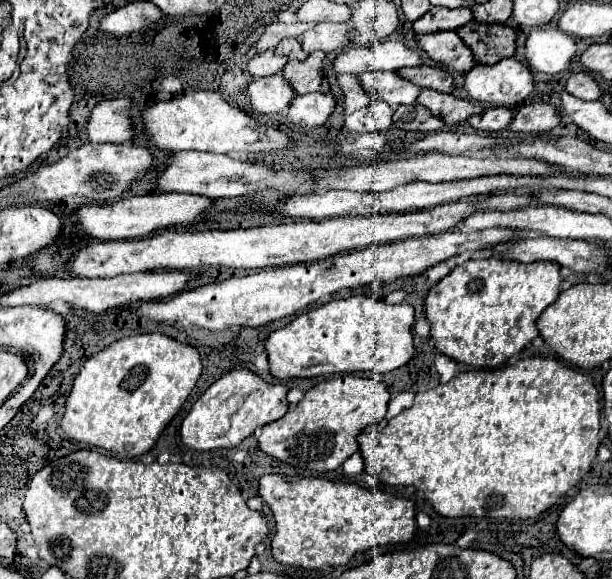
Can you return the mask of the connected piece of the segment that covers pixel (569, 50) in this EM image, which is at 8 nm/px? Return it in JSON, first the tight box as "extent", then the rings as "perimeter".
{"extent":[524,29,576,73],"perimeter":[[[532,29],[524,43],[524,55],[534,71],[560,73],[576,53],[576,43],[560,29]]]}

